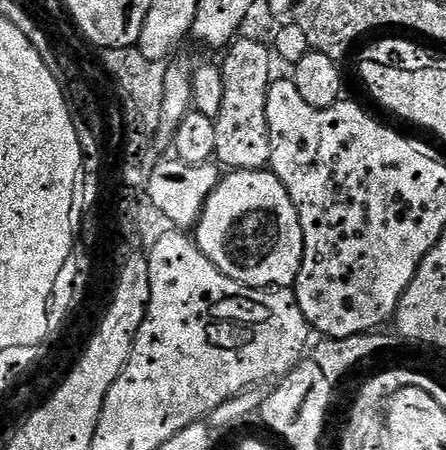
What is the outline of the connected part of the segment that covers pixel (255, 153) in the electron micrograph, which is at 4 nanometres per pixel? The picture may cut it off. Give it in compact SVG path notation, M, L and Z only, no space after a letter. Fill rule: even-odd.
M260 80L256 88L224 88L221 112L216 122L216 155L225 169L237 172L258 172L269 167L272 143L268 137L266 102L270 85Z

